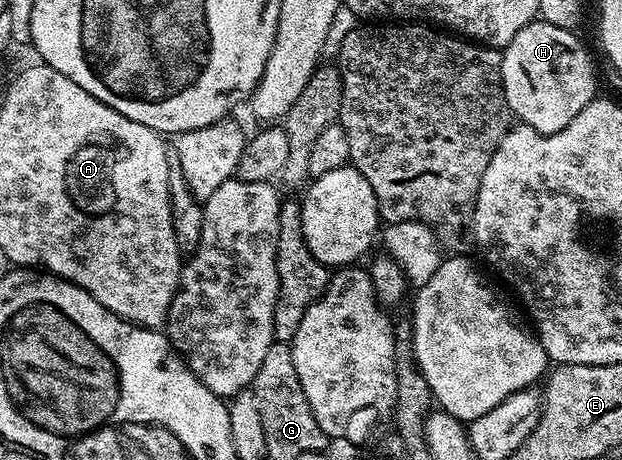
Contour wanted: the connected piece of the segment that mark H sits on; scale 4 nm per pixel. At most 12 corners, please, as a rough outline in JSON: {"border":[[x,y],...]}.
{"border":[[524,25],[502,51],[511,112],[556,133],[596,98],[579,36]]}

